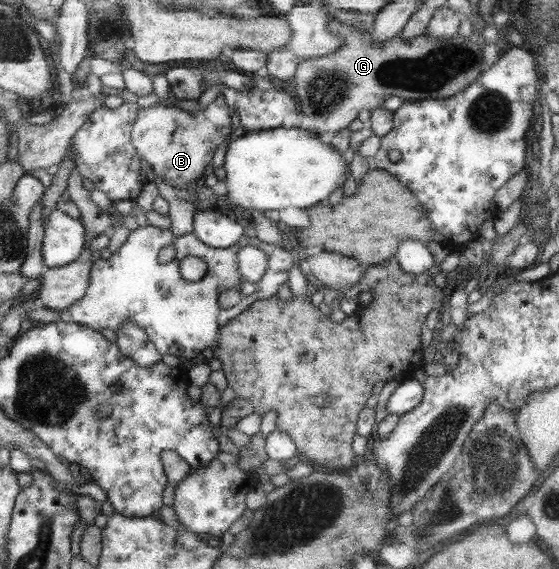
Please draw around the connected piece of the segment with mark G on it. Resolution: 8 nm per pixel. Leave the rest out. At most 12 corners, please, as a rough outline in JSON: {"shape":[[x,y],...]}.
{"shape":[[326,22],[334,50],[290,88],[327,138],[389,96],[448,98],[482,74],[458,34],[382,45]]}

